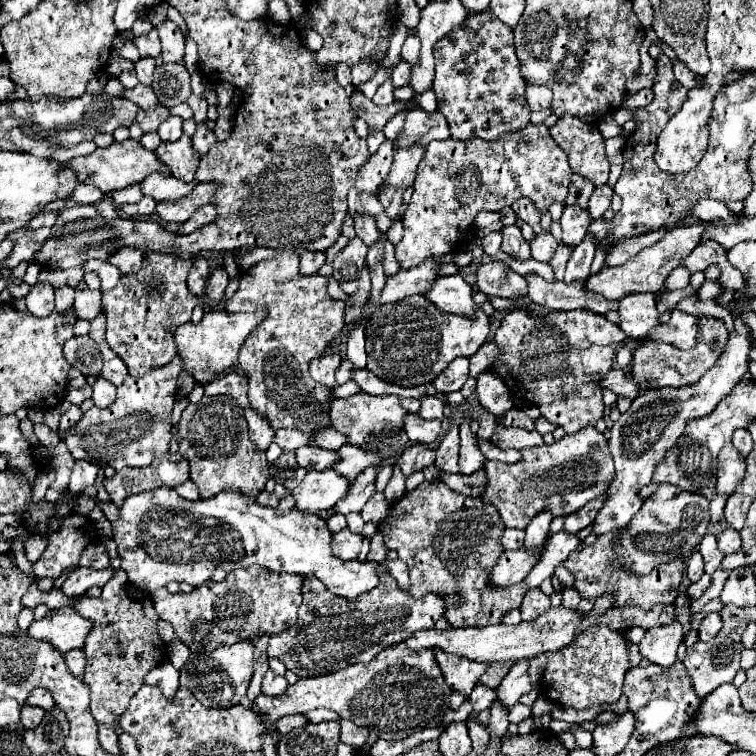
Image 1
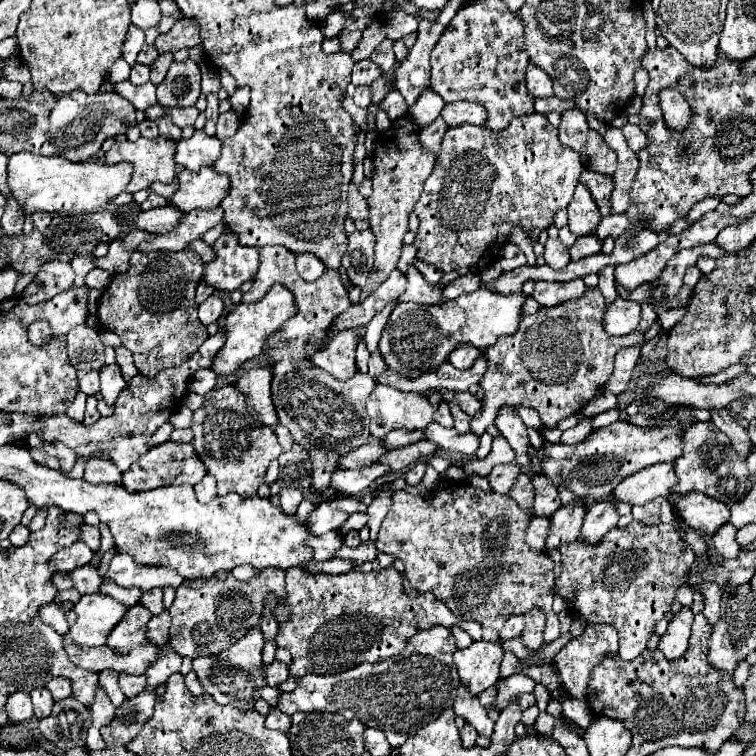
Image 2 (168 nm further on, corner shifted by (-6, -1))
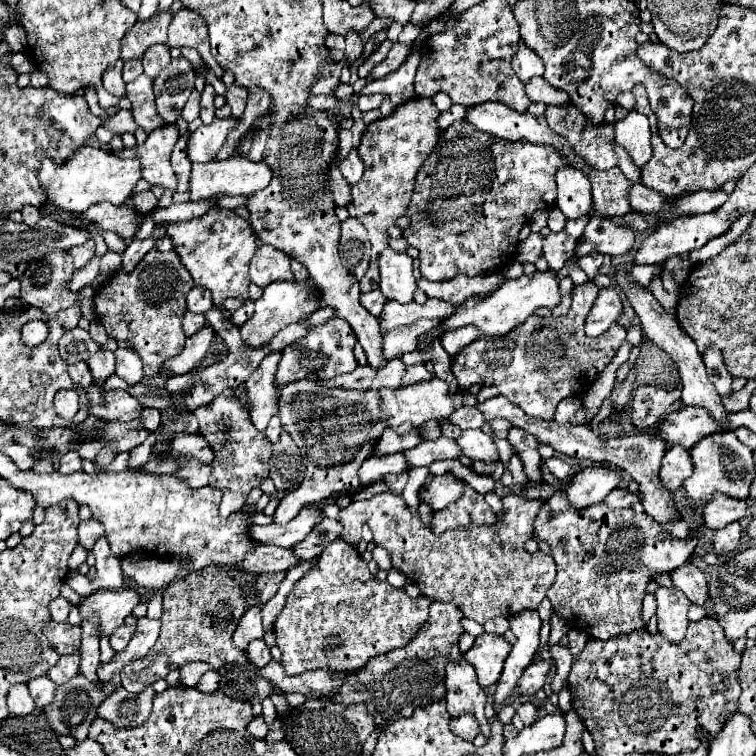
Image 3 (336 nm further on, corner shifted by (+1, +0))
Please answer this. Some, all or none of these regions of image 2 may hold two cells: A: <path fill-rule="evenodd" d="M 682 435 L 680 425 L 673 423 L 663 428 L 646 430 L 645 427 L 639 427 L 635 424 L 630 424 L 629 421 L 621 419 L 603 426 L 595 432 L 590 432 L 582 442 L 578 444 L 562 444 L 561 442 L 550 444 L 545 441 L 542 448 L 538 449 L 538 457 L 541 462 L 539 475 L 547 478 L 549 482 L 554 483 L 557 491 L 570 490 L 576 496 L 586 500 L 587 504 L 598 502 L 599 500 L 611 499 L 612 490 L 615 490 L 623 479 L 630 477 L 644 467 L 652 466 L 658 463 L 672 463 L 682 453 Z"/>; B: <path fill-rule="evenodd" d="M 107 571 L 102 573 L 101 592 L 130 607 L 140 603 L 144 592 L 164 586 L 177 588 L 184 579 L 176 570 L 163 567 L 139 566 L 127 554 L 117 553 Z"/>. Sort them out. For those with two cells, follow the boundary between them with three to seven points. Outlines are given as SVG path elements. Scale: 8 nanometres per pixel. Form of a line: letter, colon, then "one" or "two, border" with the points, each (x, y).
A: one
B: two, border (102, 581), (111, 580), (120, 586), (136, 586), (144, 591)

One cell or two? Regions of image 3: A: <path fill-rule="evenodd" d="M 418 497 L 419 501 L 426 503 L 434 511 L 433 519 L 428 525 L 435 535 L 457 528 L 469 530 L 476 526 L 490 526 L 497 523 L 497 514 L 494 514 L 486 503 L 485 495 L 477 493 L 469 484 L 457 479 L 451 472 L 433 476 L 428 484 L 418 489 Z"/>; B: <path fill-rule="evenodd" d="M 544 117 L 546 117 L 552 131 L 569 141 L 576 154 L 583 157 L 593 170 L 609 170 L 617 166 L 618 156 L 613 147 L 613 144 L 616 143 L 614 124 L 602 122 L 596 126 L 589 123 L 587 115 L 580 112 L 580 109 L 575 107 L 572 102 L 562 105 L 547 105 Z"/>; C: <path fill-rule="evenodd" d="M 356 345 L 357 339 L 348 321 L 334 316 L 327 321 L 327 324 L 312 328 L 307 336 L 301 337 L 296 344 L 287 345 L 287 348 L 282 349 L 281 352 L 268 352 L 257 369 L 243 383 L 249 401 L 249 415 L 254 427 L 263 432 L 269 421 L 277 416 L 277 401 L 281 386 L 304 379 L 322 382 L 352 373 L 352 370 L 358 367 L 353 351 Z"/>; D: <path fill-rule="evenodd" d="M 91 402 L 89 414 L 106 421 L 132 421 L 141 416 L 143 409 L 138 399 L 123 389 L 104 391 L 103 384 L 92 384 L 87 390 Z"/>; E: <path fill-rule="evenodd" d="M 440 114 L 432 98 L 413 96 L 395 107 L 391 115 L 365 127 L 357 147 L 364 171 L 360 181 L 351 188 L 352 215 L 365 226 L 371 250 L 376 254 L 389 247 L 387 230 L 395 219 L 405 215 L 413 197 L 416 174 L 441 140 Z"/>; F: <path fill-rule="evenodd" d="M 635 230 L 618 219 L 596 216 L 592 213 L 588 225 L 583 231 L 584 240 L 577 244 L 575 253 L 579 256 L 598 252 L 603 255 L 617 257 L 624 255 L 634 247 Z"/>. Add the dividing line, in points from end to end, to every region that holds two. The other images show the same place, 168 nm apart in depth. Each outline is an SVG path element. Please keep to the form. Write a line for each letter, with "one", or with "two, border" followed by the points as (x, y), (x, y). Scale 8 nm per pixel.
A: two, border (465, 484), (458, 498), (451, 501), (444, 508), (434, 511)
B: one
C: two, border (281, 352), (273, 380), (273, 385), (278, 390)
D: one
E: one
F: one

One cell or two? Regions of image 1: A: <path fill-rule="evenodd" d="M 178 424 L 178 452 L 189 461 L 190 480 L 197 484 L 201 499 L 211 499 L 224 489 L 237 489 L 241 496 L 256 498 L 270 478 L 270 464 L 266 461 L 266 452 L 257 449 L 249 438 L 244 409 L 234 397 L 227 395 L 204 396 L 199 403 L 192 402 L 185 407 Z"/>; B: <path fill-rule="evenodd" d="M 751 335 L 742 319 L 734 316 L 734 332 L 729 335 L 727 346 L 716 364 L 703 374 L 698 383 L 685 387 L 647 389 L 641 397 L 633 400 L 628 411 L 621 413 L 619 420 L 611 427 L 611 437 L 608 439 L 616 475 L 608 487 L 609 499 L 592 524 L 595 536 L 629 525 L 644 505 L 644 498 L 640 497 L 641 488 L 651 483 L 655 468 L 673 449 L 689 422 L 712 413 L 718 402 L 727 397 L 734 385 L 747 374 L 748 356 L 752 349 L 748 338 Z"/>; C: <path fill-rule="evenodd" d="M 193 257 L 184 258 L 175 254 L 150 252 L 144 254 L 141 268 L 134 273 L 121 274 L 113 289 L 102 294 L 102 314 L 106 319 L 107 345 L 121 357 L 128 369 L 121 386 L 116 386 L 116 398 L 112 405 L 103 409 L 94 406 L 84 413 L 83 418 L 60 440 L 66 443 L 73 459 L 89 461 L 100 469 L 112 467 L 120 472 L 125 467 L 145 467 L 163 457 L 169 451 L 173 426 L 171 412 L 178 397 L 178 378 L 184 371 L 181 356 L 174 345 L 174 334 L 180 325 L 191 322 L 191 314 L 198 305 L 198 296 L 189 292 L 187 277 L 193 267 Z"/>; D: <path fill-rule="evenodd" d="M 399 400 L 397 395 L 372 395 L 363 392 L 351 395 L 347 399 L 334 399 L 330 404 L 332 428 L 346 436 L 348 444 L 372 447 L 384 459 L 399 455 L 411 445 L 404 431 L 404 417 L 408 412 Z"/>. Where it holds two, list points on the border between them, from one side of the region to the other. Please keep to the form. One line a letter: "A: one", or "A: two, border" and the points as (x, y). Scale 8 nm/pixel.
A: one
B: one
C: two, border (177, 355), (167, 364), (152, 368), (142, 375), (127, 374)
D: one

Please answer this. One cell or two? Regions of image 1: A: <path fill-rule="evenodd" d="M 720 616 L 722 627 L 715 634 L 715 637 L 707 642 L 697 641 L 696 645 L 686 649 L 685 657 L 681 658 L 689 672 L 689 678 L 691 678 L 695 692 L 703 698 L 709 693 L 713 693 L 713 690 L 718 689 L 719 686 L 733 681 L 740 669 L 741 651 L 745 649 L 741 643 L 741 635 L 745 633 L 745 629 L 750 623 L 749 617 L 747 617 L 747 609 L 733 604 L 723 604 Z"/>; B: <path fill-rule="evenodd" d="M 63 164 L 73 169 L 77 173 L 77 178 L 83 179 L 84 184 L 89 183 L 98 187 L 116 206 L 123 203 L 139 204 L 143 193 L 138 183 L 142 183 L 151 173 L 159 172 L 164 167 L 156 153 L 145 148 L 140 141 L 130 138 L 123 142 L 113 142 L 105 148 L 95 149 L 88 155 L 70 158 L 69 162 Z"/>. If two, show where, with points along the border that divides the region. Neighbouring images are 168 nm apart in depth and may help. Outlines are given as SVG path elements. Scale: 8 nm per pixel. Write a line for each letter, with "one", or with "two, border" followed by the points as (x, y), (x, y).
A: one
B: two, border (137, 183), (134, 182), (125, 188), (117, 189), (108, 195)

